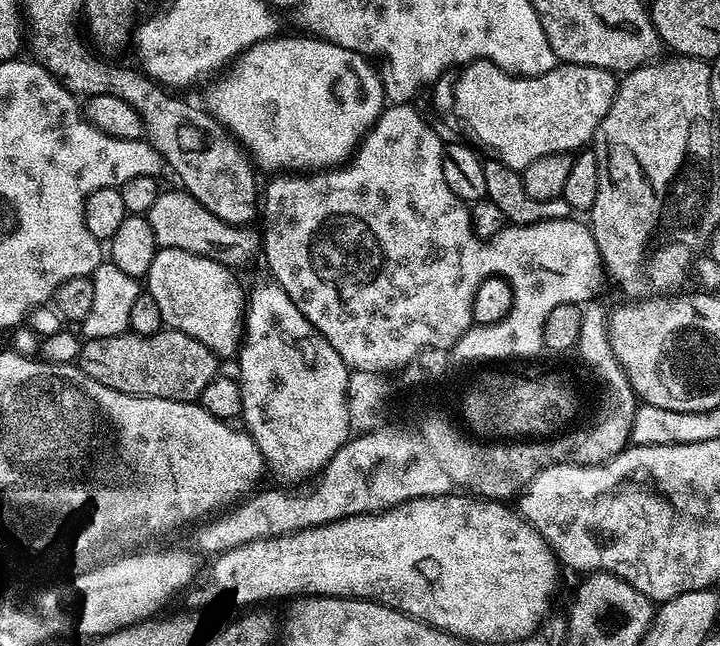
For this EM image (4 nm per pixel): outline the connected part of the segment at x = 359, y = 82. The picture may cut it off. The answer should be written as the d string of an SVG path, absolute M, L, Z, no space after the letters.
M275 34L244 48L211 81L213 84L208 88L206 106L244 146L255 167L260 170L265 168L268 174L276 174L281 170L300 170L302 166L314 168L321 165L318 164L320 162L336 164L355 151L363 132L380 115L386 102L381 73L368 64L371 64L369 57L364 53L315 34Z

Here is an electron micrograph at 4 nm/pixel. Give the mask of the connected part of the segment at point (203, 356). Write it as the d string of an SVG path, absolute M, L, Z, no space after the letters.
M170 327L149 336L129 330L108 338L85 339L80 345L78 363L86 375L114 390L171 400L195 401L218 375L216 353L201 340Z

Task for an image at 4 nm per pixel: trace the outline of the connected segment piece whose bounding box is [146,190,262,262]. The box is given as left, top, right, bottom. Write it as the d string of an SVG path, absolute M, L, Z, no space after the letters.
M185 190L161 191L146 217L156 243L161 248L182 248L187 252L197 252L200 256L214 256L217 260L233 262L232 260L244 260L255 252L257 255L262 244L262 236L257 229L255 232L252 226L228 224Z

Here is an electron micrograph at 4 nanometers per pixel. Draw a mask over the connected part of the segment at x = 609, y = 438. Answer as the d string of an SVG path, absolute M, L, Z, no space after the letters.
M588 302L581 307L580 310L580 329L578 330L578 338L576 339L575 355L580 355L580 360L596 375L598 383L604 387L604 401L600 404L600 413L596 416L596 421L589 428L581 430L577 436L564 436L561 440L557 438L544 438L539 442L476 442L472 445L470 453L470 461L466 471L460 475L460 488L465 493L473 496L479 496L486 500L498 500L508 502L519 497L524 487L532 481L534 473L542 471L543 468L549 468L551 464L603 464L612 456L616 456L619 452L623 452L629 447L630 435L632 433L632 423L634 422L634 414L638 407L638 397L631 388L630 382L627 380L626 374L623 372L622 366L618 362L618 358L614 356L614 349L608 337L608 318L609 309L603 308L600 304Z

